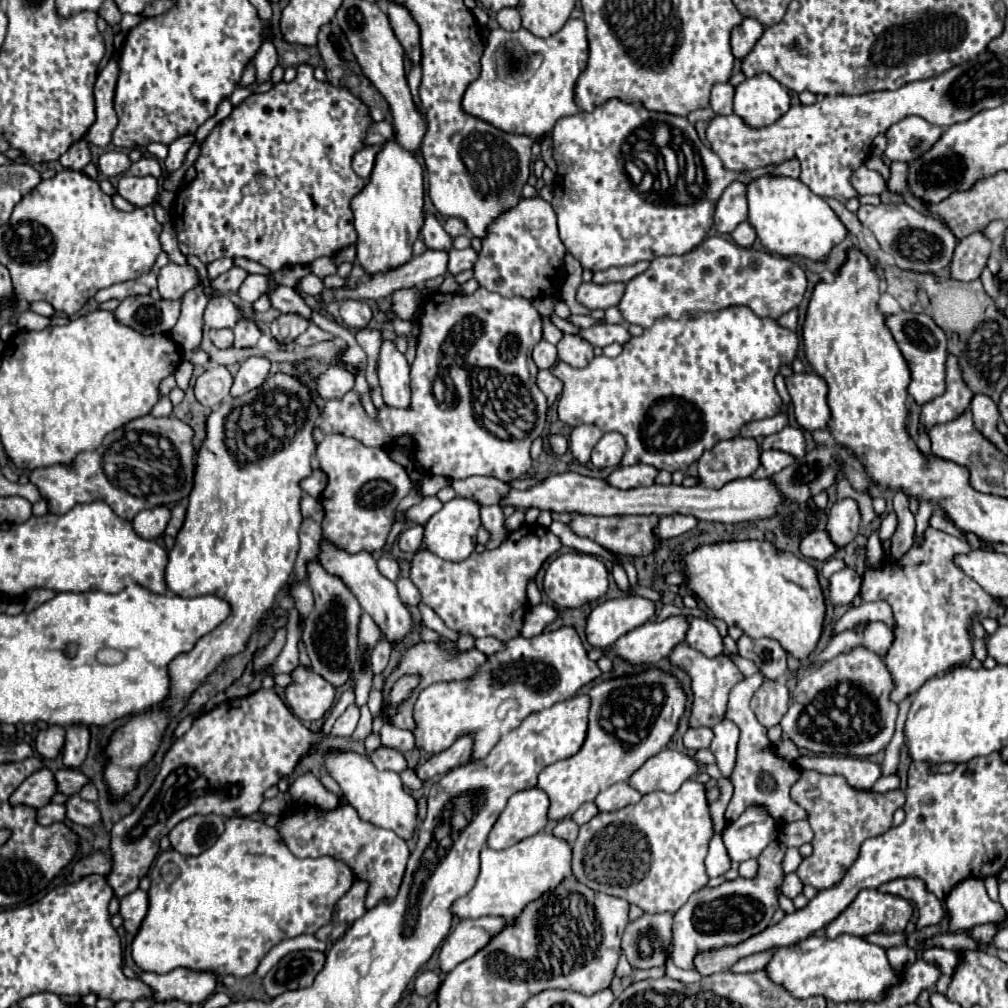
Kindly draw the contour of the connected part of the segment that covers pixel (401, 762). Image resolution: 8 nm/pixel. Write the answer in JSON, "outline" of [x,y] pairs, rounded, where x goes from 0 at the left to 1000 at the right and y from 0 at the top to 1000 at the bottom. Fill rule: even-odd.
{"outline":[[[376,740],[368,750],[368,756],[372,758],[372,762],[376,764],[390,764],[390,766],[398,766],[400,762],[404,762],[404,756],[400,752],[398,746],[394,746],[392,742],[384,742],[384,740]]]}

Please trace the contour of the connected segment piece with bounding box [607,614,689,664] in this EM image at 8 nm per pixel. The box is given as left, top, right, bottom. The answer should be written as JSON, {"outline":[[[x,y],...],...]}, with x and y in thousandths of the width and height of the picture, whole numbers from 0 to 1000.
{"outline":[[[682,609],[664,611],[658,617],[642,617],[602,643],[604,649],[612,649],[626,659],[650,659],[664,647],[680,637],[682,631]]]}

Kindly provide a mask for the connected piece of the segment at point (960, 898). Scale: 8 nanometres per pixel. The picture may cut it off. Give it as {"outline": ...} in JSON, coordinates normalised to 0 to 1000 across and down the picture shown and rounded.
{"outline":[[[955,873],[949,877],[938,891],[939,901],[939,915],[941,925],[949,923],[961,923],[969,917],[989,915],[993,917],[997,913],[997,903],[991,895],[985,895],[979,889],[975,873]]]}

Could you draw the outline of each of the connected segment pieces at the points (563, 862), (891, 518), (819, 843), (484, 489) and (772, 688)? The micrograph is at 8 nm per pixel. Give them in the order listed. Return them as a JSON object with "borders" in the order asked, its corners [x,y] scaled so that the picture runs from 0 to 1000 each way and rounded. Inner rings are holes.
{"borders":[[[[535,825],[501,843],[481,841],[477,845],[477,867],[473,877],[463,889],[451,893],[447,903],[457,913],[477,909],[511,911],[527,893],[533,893],[539,885],[547,885],[547,881],[553,881],[563,869],[568,871],[566,849],[566,839],[547,825]]],[[[884,506],[884,508],[878,510],[876,516],[874,516],[874,536],[880,536],[880,534],[886,532],[888,520],[890,520],[890,512],[888,512],[888,506]]],[[[795,764],[793,776],[785,782],[785,792],[801,804],[803,817],[809,825],[805,833],[807,847],[795,855],[791,869],[797,877],[805,877],[811,883],[832,877],[840,861],[850,853],[854,837],[882,823],[886,819],[886,806],[898,798],[898,786],[894,782],[878,788],[850,784],[834,770],[818,770],[807,764]]],[[[467,472],[461,476],[449,476],[447,482],[451,488],[459,494],[469,494],[477,500],[493,500],[495,492],[503,492],[507,488],[505,478],[491,476],[491,474],[479,474],[479,472]]],[[[779,673],[769,675],[769,677],[759,675],[755,683],[749,687],[745,694],[745,702],[751,714],[759,722],[765,722],[765,720],[771,720],[775,712],[779,710],[781,696],[783,696],[783,685],[779,681]]]]}

